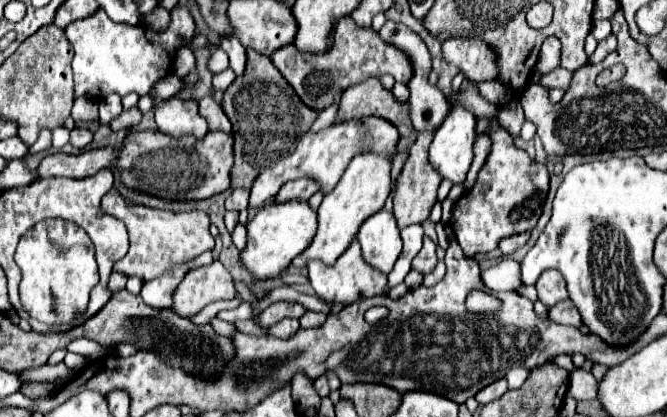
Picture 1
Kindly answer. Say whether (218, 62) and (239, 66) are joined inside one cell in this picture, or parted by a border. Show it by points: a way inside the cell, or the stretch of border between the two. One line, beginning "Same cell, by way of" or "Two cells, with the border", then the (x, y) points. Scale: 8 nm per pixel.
Two cells, with the border (217, 48), (224, 50), (227, 53), (230, 68)

